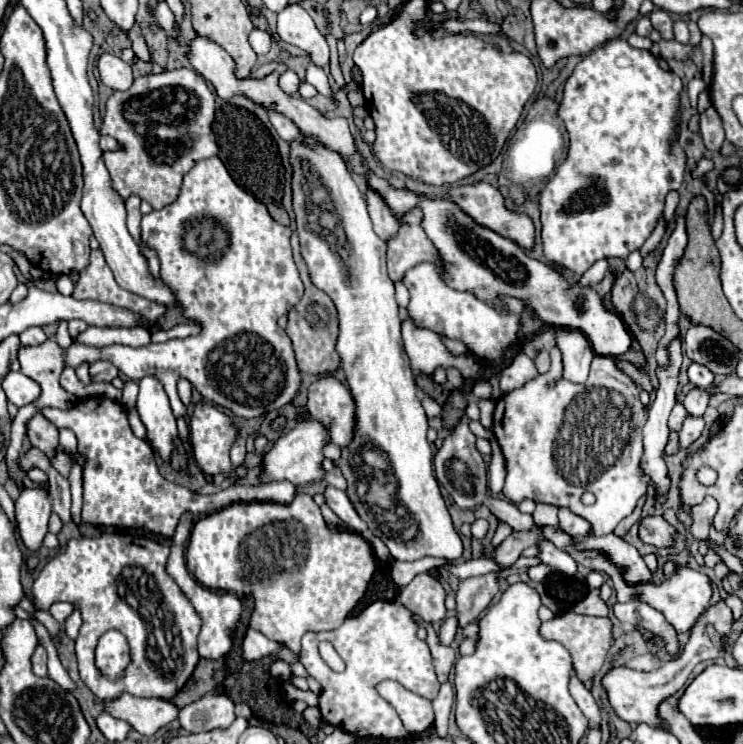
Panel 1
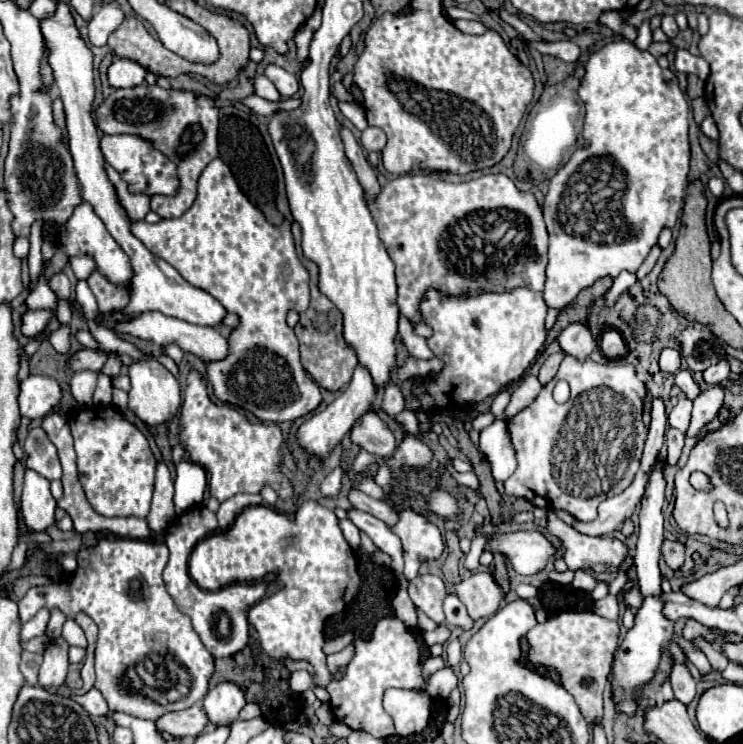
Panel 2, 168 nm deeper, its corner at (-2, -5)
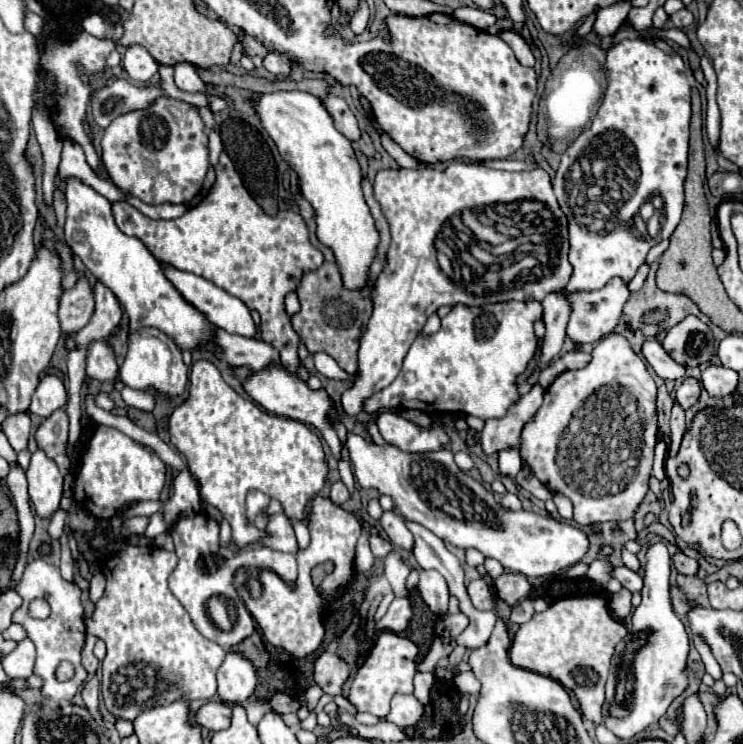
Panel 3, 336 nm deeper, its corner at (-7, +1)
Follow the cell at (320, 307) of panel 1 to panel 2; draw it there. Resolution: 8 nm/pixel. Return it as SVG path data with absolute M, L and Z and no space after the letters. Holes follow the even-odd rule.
M292 223L292 235L294 235L298 257L304 263L304 267L308 269L308 273L310 273L310 293L312 293L310 307L304 313L300 313L300 321L294 327L294 333L296 333L298 341L300 341L302 365L306 369L306 373L310 373L320 387L324 387L328 391L338 391L338 389L342 389L344 385L350 383L352 371L356 369L358 359L356 359L354 351L346 345L346 341L342 337L342 313L338 311L338 307L326 295L322 295L318 291L318 269L300 251L300 225L298 223Z

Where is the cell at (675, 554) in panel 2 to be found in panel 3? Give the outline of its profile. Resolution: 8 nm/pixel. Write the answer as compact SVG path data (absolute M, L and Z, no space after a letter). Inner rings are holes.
M675 553L675 557L673 557L673 565L675 565L675 569L681 573L681 575L697 575L697 571L699 571L699 563L697 563L697 559L691 559L691 557L685 557L683 553Z

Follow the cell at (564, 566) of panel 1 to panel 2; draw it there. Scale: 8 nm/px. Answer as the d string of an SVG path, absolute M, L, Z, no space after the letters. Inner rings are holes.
M582 569L574 571L574 581L572 581L572 587L582 589L582 591L592 591L592 589L596 587L596 583L598 583L598 581L596 581L592 575L588 575L586 571L582 571Z

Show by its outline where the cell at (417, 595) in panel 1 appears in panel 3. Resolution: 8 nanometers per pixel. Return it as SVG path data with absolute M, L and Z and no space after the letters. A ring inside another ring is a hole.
M421 571L419 581L419 593L423 601L429 605L429 609L437 615L447 613L447 601L449 601L449 589L441 573L437 571Z

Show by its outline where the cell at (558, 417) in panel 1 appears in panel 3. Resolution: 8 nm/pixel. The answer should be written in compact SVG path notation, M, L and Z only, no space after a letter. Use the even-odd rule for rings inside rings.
M619 333L603 337L591 355L593 359L585 369L565 371L551 383L545 391L541 409L533 421L525 425L521 443L521 457L525 457L533 473L551 491L565 493L571 499L573 521L583 527L605 521L627 521L635 515L639 503L649 491L653 449L657 443L657 387L643 359L635 355L629 341ZM637 425L641 431L633 433L633 427Z

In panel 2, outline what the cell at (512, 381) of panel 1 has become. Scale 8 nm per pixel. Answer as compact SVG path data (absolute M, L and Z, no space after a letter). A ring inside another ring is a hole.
M526 375L522 377L522 381L516 385L516 389L512 391L512 397L510 397L510 403L506 407L506 413L504 413L504 419L510 419L512 415L516 415L518 411L522 411L524 407L528 407L536 395L540 393L542 385L538 381L538 377L534 375Z

